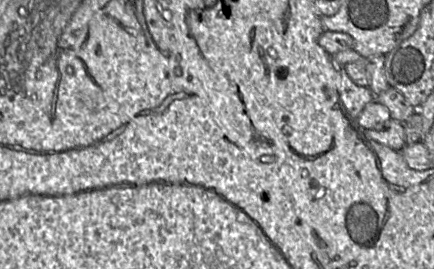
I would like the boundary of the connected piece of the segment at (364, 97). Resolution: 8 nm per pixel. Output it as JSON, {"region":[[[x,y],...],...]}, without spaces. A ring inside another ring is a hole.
{"region":[[[339,68],[338,91],[342,107],[352,119],[357,119],[364,107],[375,97],[368,87],[355,84],[344,68]]]}

